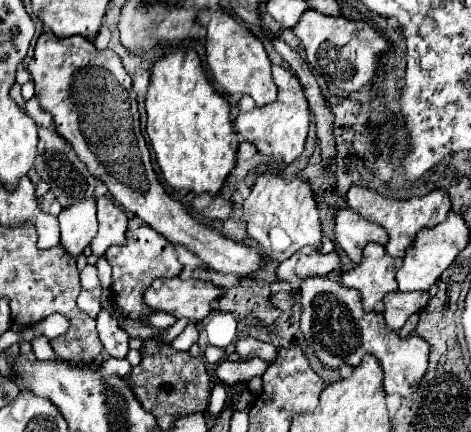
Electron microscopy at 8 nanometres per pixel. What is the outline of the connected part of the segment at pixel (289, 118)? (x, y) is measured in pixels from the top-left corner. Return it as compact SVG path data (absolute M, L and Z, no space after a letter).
M273 64L271 68L273 68L273 76L277 76L277 88L279 88L277 100L259 108L255 106L251 96L243 96L239 114L235 118L235 130L243 136L245 142L251 142L259 154L277 156L285 164L291 164L303 152L305 146L305 138L309 130L309 106L303 96L303 88L299 80L291 76L287 70L283 70L281 66Z

